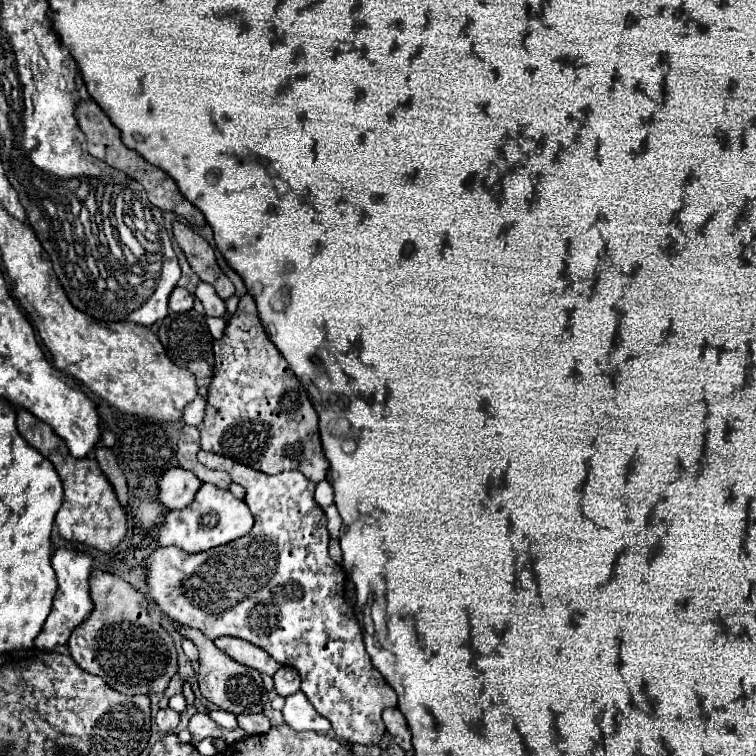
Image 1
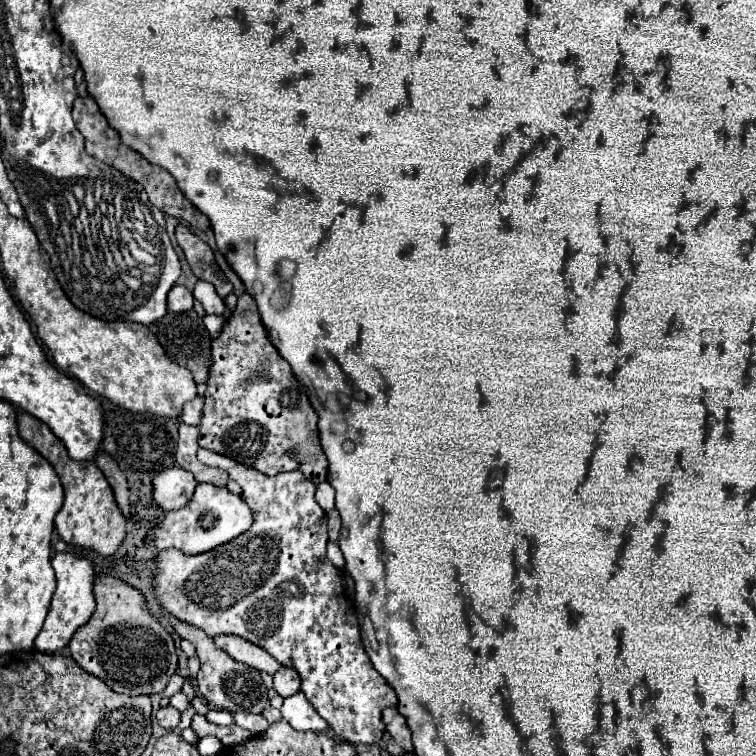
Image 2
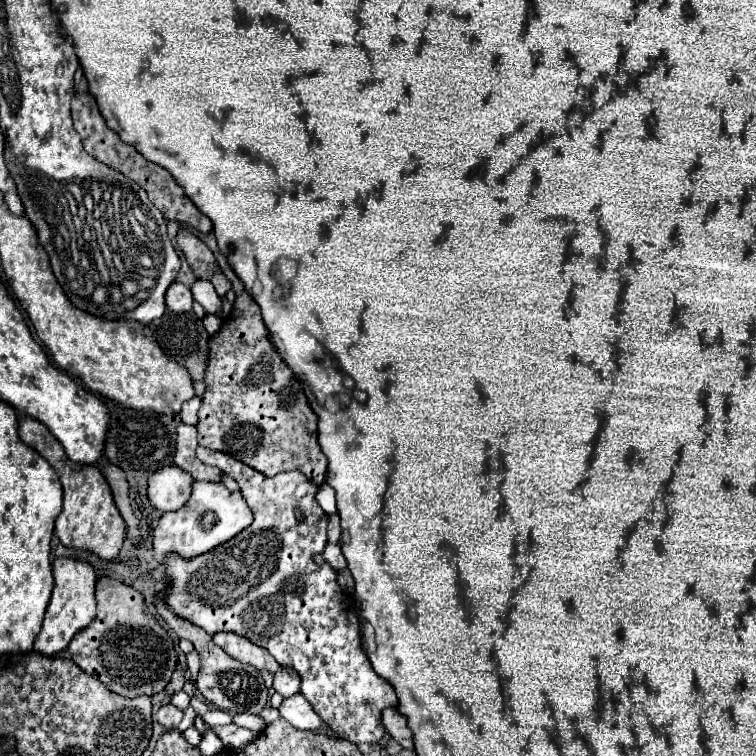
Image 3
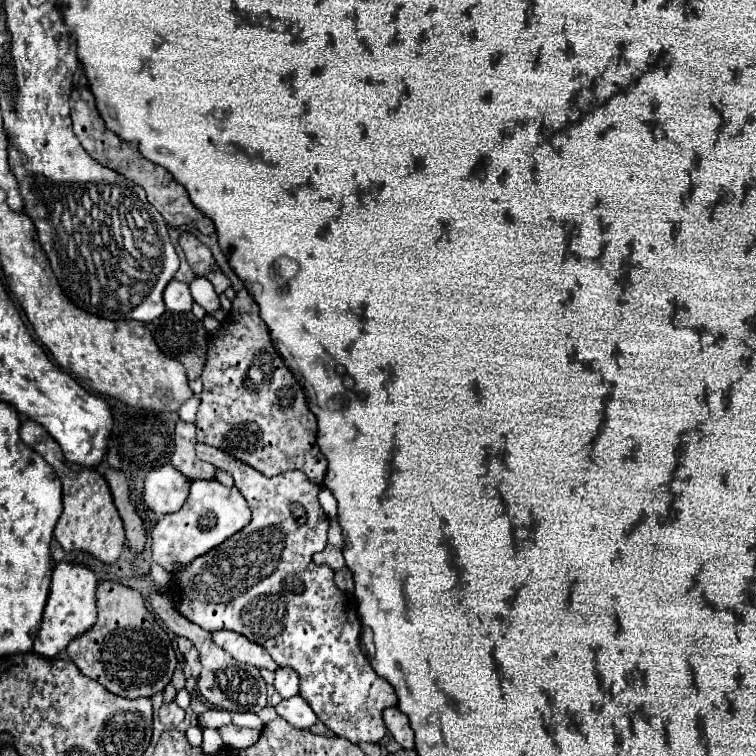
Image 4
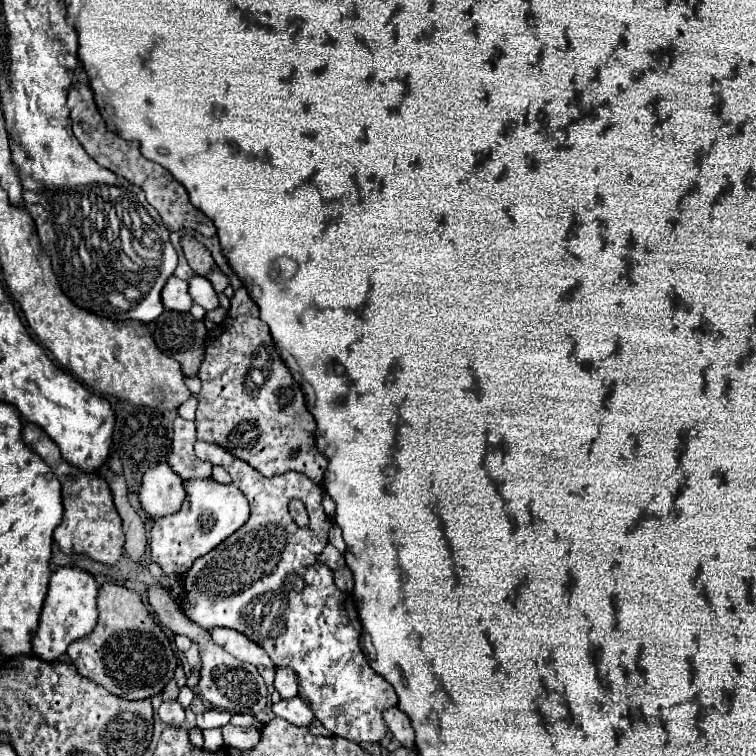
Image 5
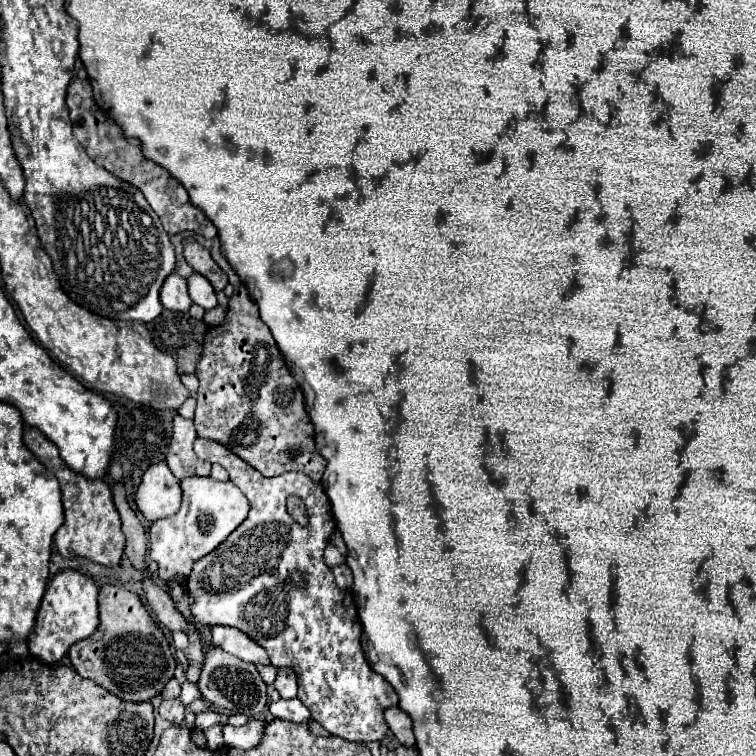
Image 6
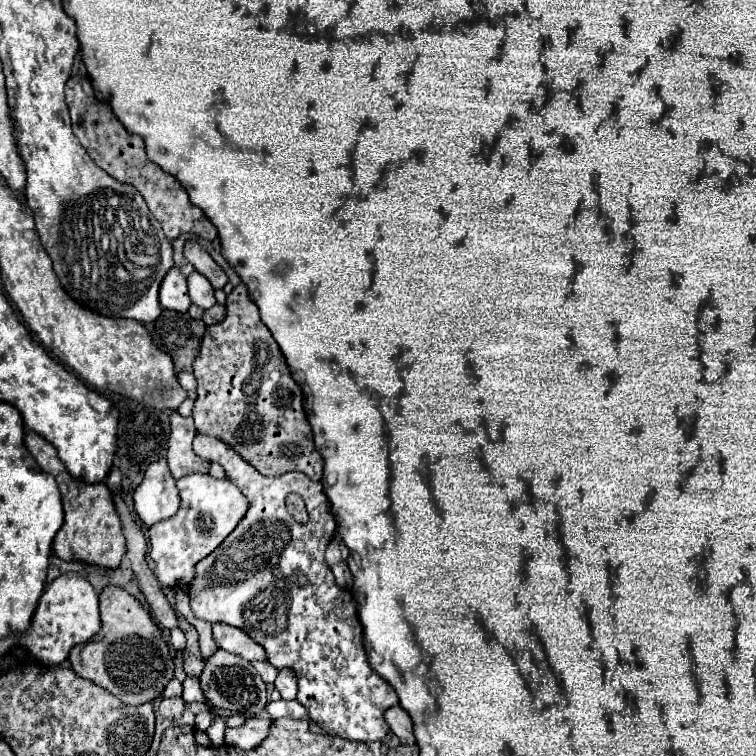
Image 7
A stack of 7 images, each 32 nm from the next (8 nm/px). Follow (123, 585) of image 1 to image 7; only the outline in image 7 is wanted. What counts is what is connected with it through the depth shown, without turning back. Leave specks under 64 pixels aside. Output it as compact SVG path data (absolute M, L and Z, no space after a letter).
M106 586L100 594L102 630L88 642L70 650L72 670L114 694L120 702L140 706L160 698L166 684L174 676L174 660L160 628L154 624L148 610L118 586Z

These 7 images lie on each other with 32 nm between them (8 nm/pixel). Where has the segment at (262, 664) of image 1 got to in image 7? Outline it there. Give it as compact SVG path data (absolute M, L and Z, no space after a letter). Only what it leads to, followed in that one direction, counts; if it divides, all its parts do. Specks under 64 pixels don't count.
M214 624L214 640L226 652L244 656L244 660L266 660L266 652L256 644L244 630L232 628L230 624Z

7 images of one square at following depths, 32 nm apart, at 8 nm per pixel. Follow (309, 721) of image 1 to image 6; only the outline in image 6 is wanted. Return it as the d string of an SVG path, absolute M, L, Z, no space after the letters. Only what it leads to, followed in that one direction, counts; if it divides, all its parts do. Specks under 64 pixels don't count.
M298 698L270 702L268 710L274 718L282 718L282 720L292 720L292 722L308 722L310 720L308 708Z

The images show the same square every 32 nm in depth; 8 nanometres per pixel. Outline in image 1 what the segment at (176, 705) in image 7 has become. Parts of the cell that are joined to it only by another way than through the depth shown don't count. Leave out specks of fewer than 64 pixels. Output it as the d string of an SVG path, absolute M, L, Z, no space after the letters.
M164 708L164 710L158 710L156 722L158 722L160 730L174 732L176 726L178 726L178 722L180 722L180 714L176 710L172 710L172 708Z

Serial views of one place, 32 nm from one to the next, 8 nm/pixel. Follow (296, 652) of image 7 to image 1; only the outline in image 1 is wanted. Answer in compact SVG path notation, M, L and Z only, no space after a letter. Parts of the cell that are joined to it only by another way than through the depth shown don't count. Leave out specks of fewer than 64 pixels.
M204 450L198 452L198 460L212 470L228 472L230 478L246 490L244 502L254 516L254 526L248 536L200 554L188 554L176 546L154 550L146 560L148 588L152 598L166 616L182 626L198 628L212 640L218 636L236 636L248 640L274 656L282 666L298 670L304 682L302 692L316 712L330 720L338 740L366 746L378 744L386 732L380 714L384 708L396 706L396 692L374 670L364 648L362 630L354 608L344 600L346 574L328 556L330 536L326 530L326 514L314 500L316 484L296 470L268 476Z

